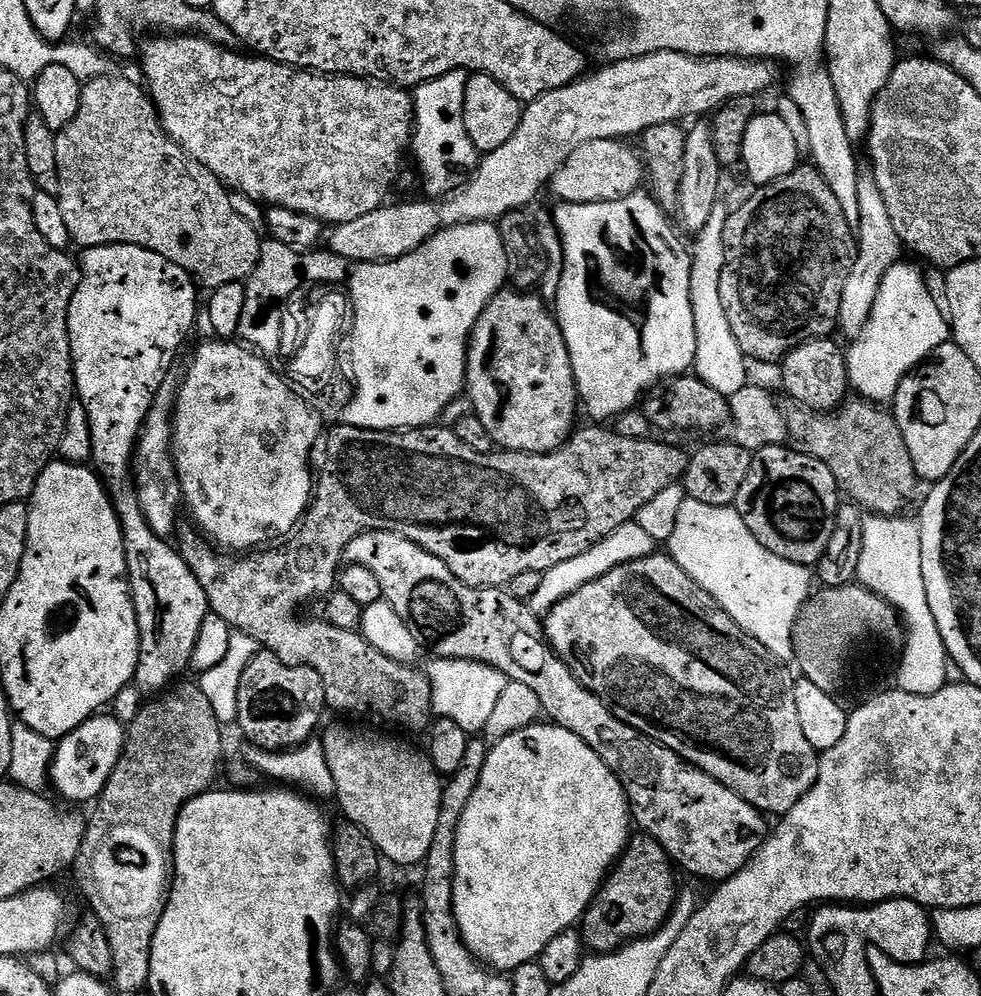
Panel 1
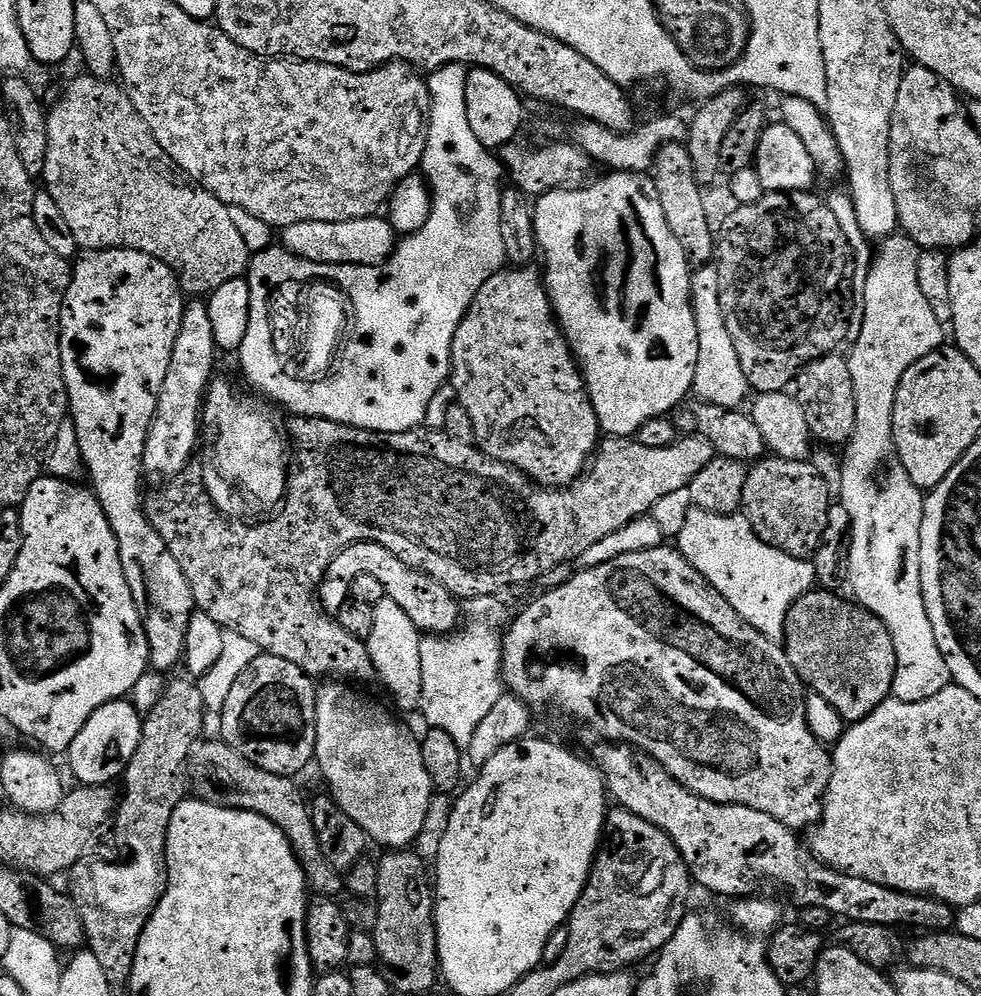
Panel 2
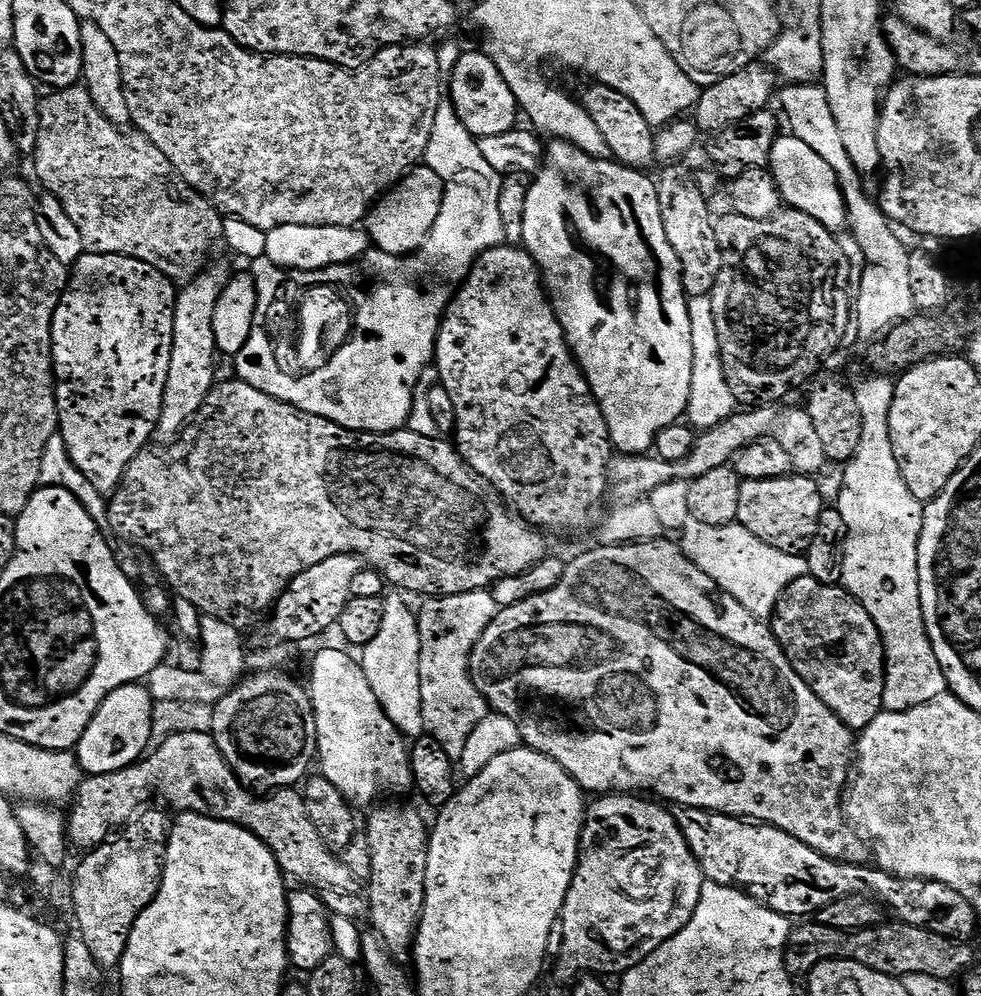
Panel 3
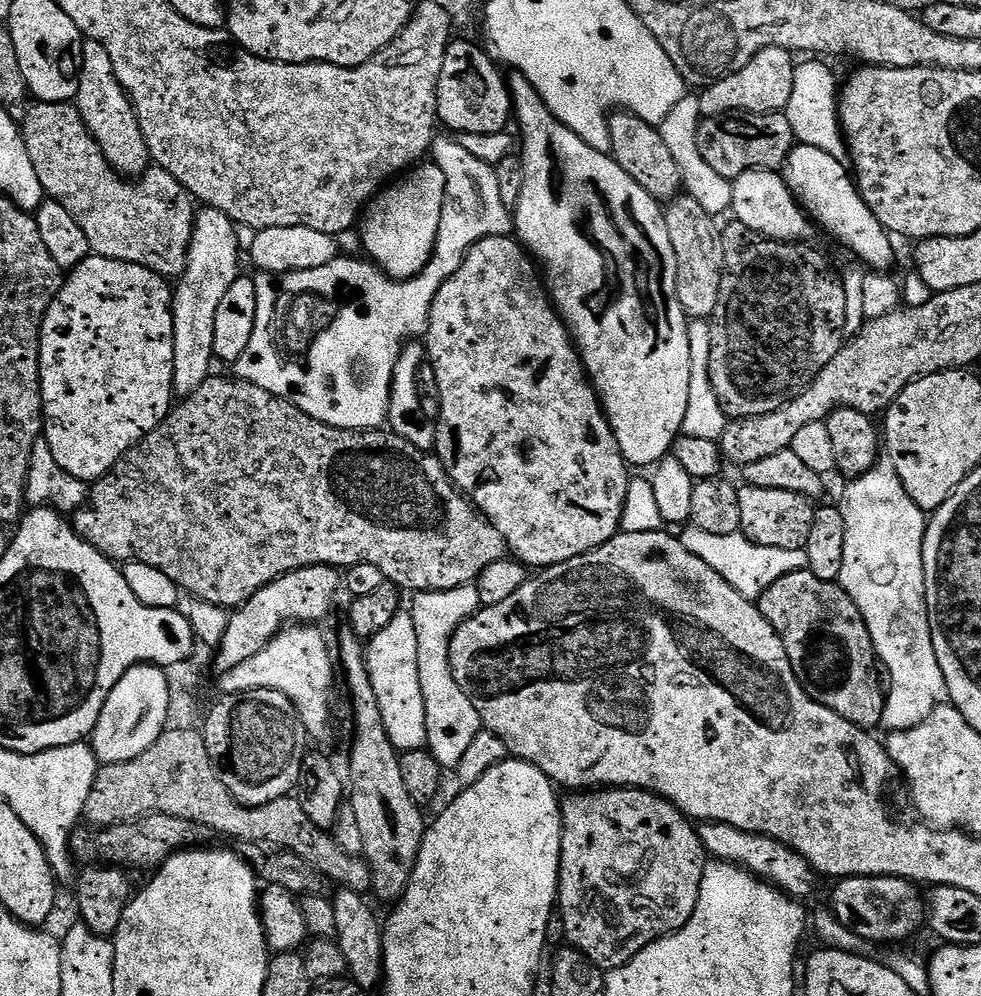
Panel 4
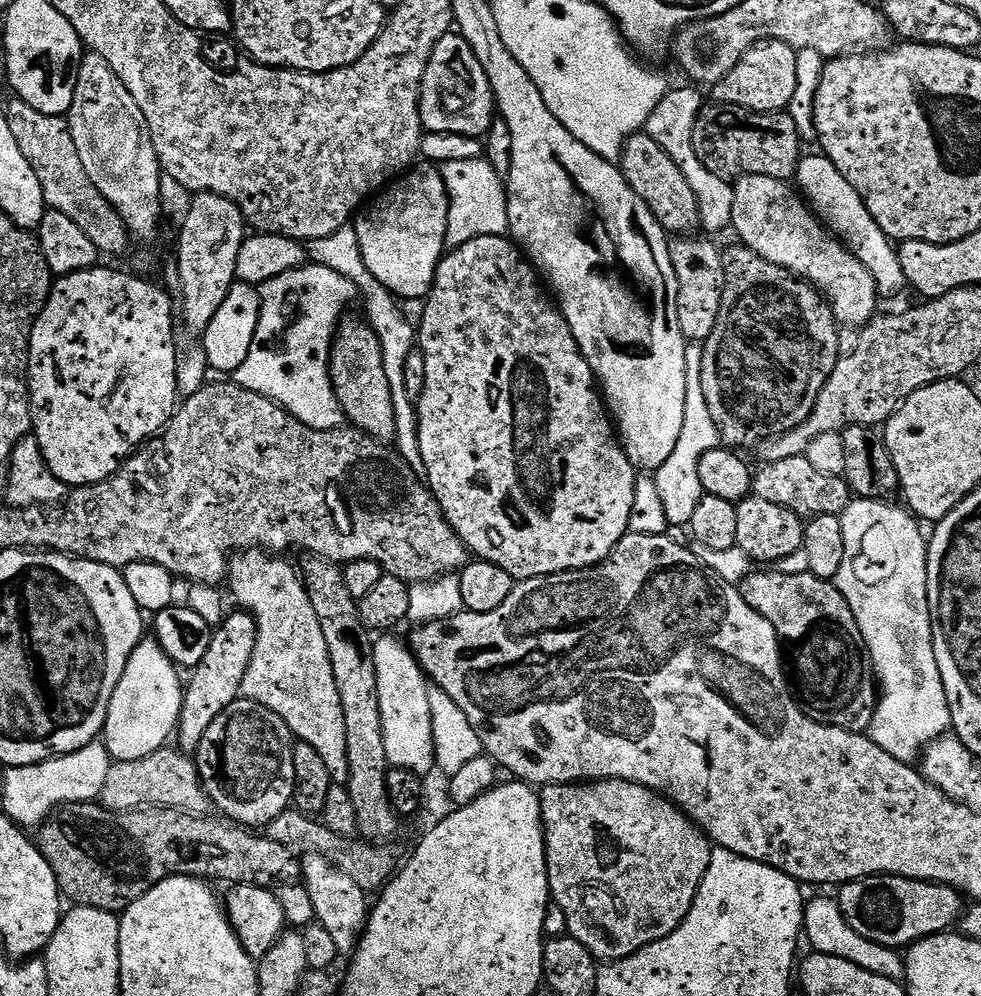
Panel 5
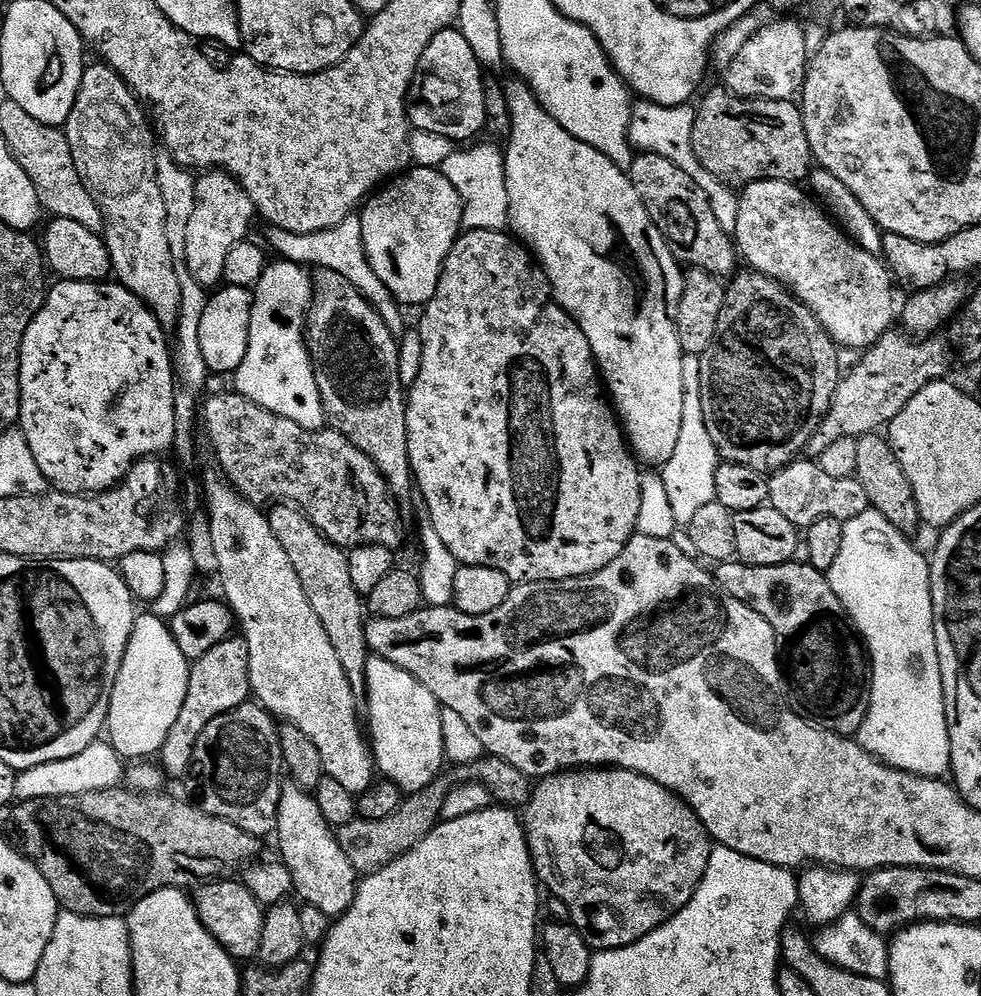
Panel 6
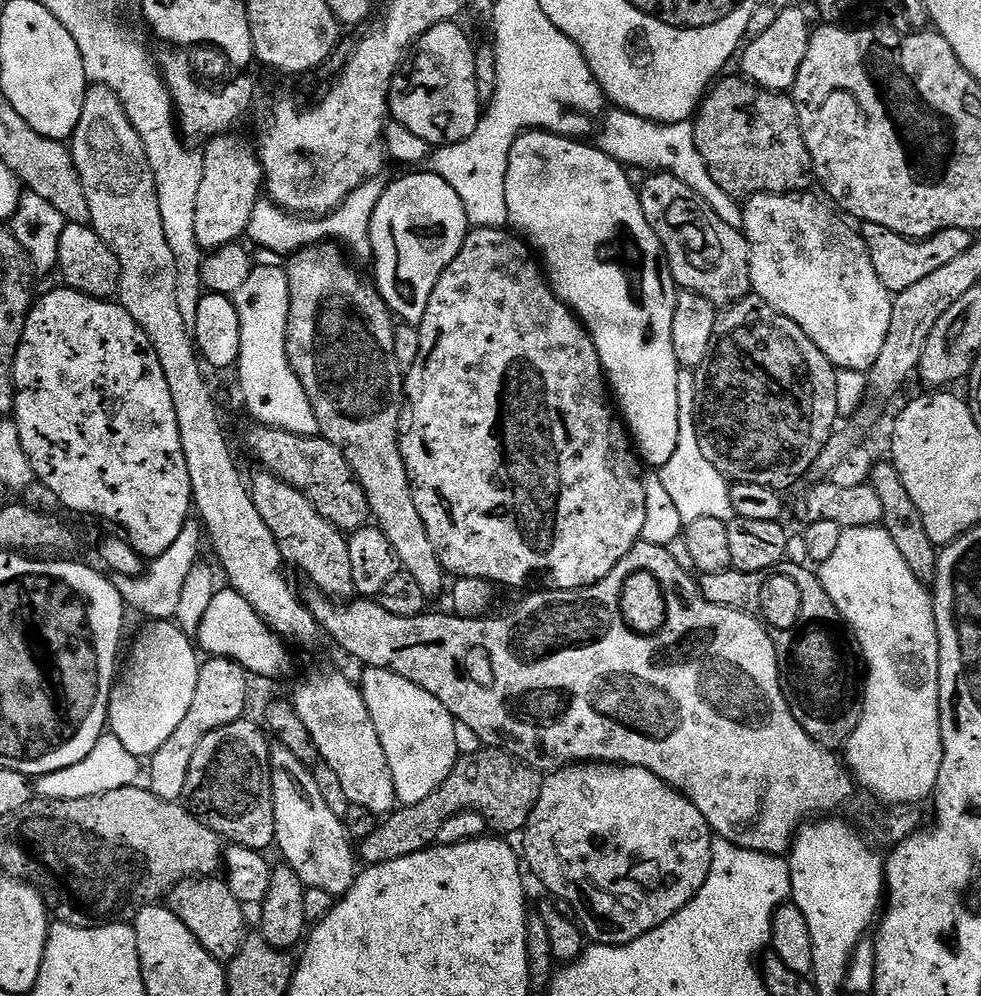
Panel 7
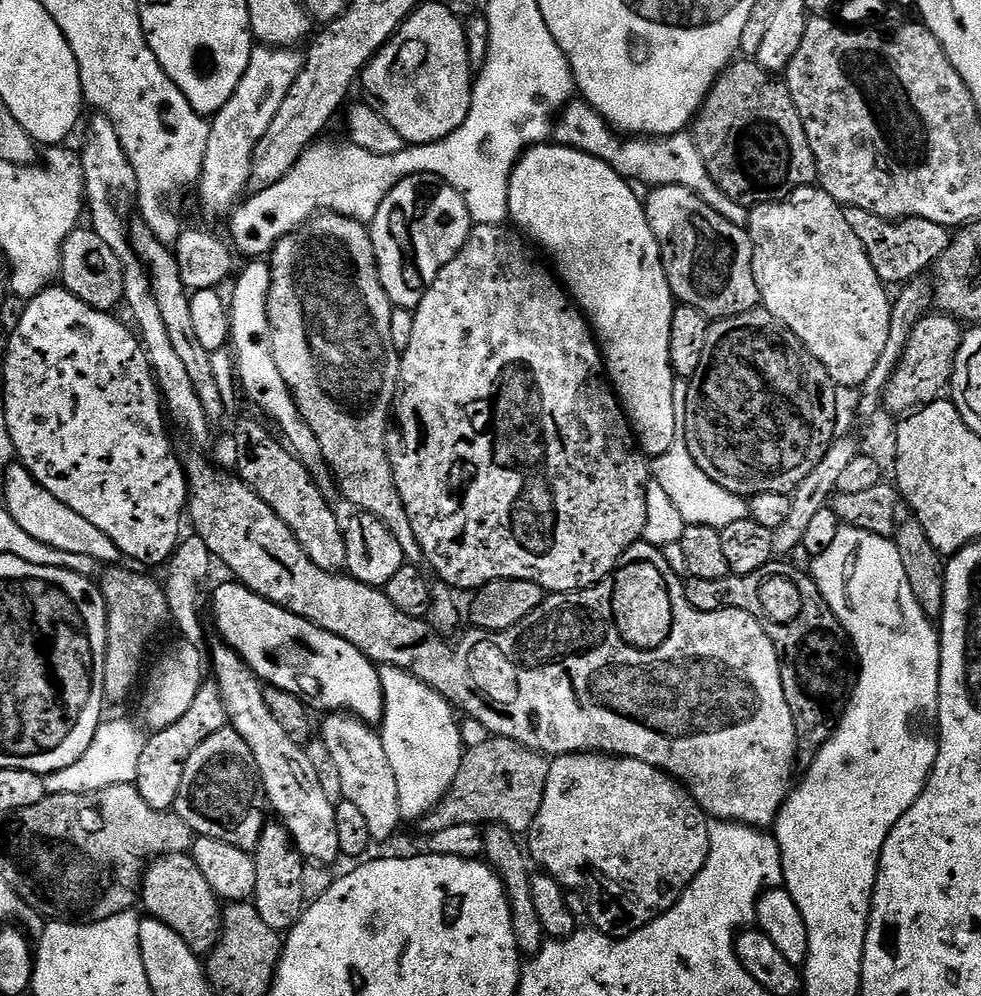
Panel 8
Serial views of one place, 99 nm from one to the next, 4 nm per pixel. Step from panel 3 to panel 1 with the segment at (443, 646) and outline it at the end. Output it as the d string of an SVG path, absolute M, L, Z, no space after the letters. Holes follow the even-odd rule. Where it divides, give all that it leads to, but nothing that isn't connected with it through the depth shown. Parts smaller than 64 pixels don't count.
M434 658L430 660L425 672L431 682L432 710L438 717L450 718L457 722L469 736L483 733L486 721L509 684L507 676L501 671L494 670L489 664L477 660L452 660Z

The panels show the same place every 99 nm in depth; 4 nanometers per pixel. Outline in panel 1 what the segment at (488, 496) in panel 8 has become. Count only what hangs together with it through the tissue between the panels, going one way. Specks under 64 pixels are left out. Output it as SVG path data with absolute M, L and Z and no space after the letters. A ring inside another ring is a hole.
M501 290L497 292L496 297L482 310L478 322L472 328L472 335L468 338L468 365L466 366L464 383L466 385L466 395L472 400L472 411L482 422L482 426L486 426L486 434L490 434L492 443L497 449L506 452L533 452L534 454L553 452L568 441L568 437L572 435L577 427L576 408L578 412L578 397L576 395L574 370L570 366L570 354L566 350L566 342L562 338L562 330L553 311L535 291Z

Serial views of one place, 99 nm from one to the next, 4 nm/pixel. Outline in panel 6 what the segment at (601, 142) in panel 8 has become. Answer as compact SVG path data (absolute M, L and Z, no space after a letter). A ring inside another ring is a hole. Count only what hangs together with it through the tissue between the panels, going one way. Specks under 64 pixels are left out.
M641 99L632 105L628 140L633 149L640 152L653 152L662 158L670 158L670 162L674 162L674 166L686 170L686 174L690 174L690 178L694 178L694 182L706 194L706 198L714 210L714 218L718 218L718 222L725 230L735 229L738 222L740 197L727 184L714 178L714 174L710 174L710 170L706 170L706 166L702 166L702 162L698 162L698 154L694 154L694 146L692 145L695 117L696 108L691 103L664 106Z

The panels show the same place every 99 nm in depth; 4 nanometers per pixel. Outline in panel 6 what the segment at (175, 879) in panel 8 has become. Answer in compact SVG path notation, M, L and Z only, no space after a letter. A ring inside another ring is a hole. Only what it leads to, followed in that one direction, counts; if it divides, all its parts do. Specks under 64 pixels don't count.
M236 878L201 883L195 889L194 903L202 926L206 926L209 934L232 955L233 960L255 961L259 957L266 908L256 901L244 883Z

